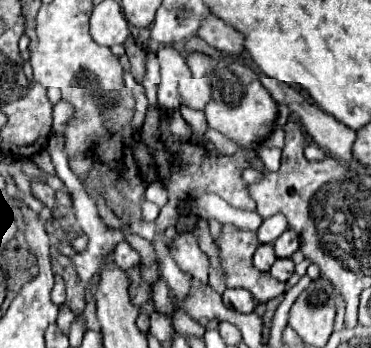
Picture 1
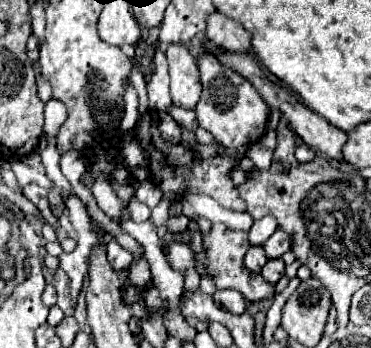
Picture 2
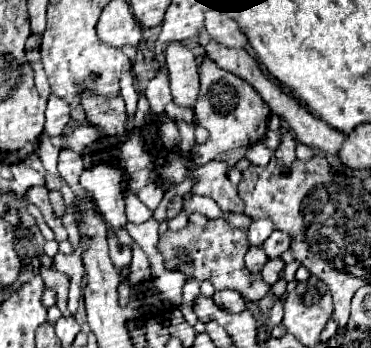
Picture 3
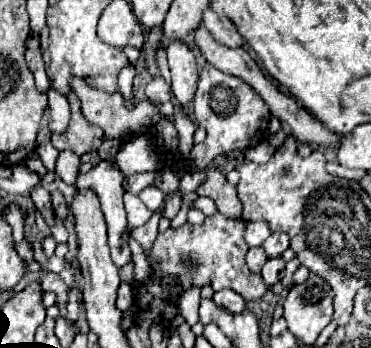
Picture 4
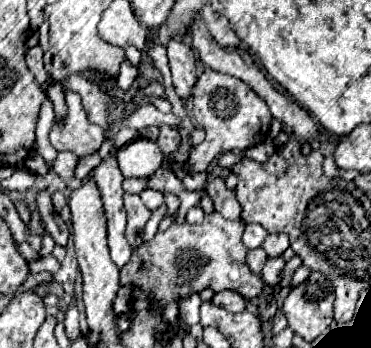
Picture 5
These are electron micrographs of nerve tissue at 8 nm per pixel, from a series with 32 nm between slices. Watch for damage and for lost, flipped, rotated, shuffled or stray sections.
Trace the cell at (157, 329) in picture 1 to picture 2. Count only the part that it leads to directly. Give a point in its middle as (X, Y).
(154, 331)

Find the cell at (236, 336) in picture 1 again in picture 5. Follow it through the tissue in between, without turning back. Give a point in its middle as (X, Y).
(212, 337)

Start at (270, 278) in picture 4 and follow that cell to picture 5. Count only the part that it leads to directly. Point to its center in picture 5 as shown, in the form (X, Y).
(273, 273)

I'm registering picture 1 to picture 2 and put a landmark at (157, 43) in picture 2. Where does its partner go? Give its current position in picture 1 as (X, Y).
(148, 44)

